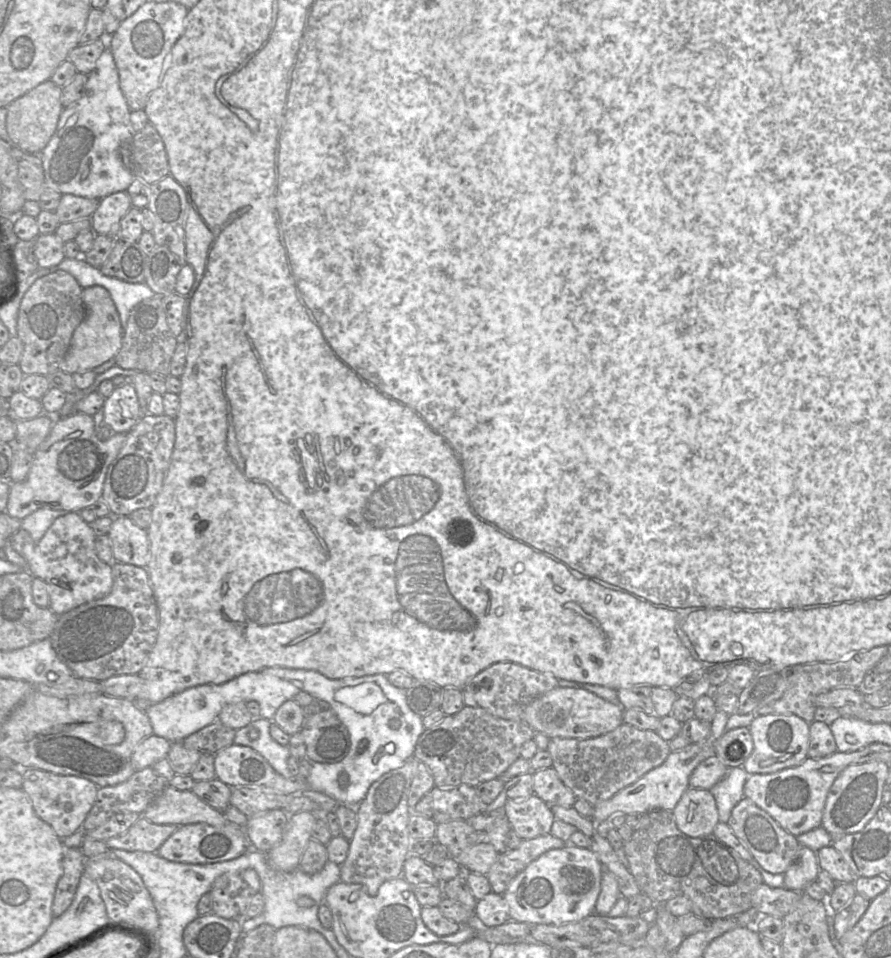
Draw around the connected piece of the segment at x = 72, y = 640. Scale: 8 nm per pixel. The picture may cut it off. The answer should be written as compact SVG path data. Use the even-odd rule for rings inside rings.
M119 562L111 567L113 586L110 593L58 615L49 637L56 655L75 676L98 682L117 675L139 674L149 659L159 631L159 611L147 569Z

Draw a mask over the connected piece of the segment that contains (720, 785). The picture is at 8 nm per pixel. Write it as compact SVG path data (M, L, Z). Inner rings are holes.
M743 767L728 768L725 777L709 790L716 801L719 822L727 823L733 808L745 797L744 785L748 778Z

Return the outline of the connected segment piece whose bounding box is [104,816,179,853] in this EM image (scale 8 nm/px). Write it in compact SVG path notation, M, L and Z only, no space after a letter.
M141 816L125 833L104 843L108 849L156 853L178 827L174 824L154 824Z

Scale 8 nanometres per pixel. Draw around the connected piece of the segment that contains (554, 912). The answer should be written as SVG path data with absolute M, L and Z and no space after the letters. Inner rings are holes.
M567 843L563 848L543 853L511 881L503 894L509 906L510 920L529 925L562 925L595 913L603 870L603 865L589 848Z

